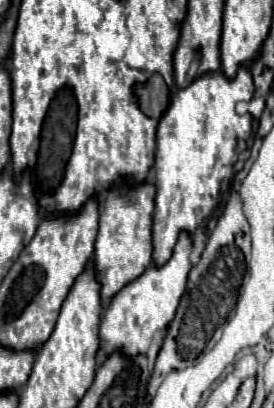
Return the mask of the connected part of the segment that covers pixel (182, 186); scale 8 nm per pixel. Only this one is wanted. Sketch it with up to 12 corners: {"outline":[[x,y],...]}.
{"outline":[[247,66],[177,90],[157,128],[153,262],[219,206],[247,150]]}

